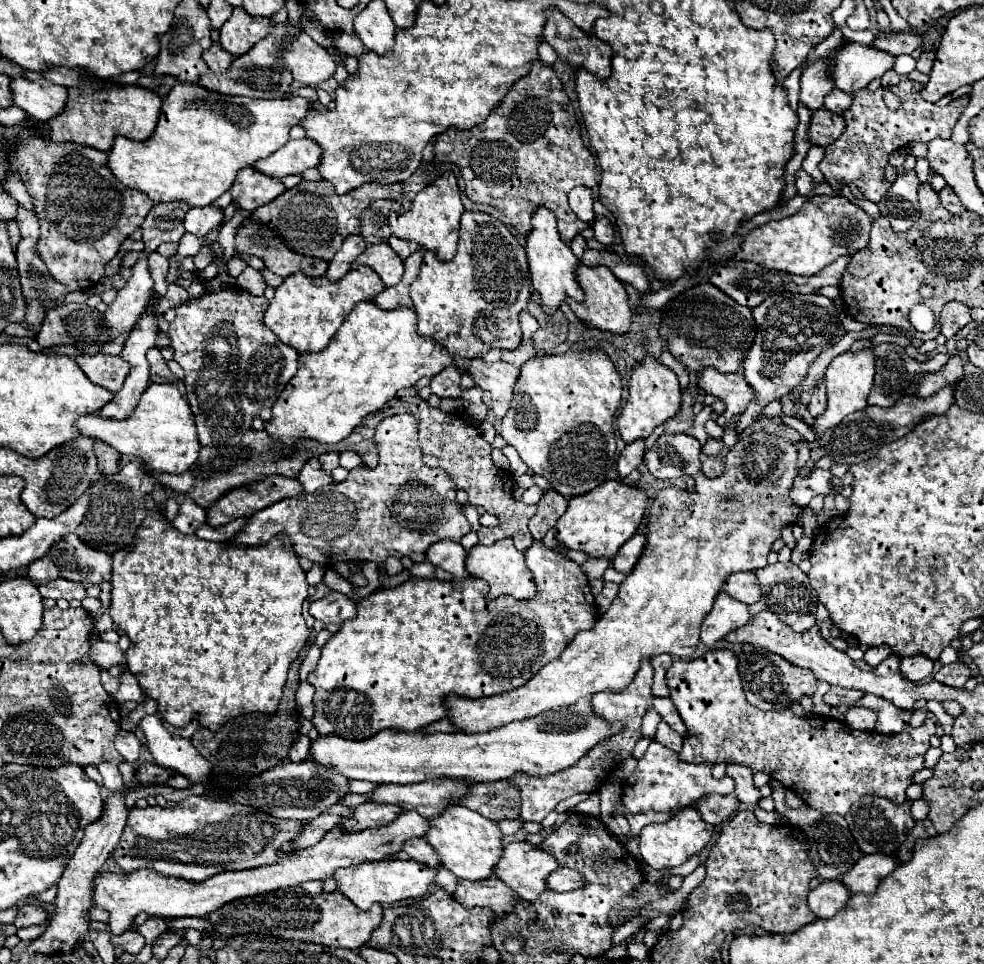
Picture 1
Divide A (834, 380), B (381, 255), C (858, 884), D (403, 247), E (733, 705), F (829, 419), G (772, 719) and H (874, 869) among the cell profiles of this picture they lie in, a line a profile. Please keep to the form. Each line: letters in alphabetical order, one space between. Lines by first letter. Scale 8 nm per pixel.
A F
B
C H
D
E G

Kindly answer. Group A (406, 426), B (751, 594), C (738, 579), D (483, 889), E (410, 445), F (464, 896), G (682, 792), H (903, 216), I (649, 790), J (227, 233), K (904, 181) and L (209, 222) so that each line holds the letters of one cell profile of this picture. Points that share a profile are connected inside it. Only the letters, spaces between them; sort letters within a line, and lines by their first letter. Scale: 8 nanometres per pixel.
A E
B C
D F
G I
H K
J
L

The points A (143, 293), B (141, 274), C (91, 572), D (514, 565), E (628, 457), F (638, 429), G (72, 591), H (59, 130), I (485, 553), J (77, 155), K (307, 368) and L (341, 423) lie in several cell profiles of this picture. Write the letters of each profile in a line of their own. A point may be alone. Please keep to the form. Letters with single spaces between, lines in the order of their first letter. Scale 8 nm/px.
A B
C
D I
E
F
G
H
J
K L

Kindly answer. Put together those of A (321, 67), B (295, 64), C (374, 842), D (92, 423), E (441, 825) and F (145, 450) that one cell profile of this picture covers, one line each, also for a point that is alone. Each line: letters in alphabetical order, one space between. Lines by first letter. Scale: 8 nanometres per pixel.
A B
C
D F
E

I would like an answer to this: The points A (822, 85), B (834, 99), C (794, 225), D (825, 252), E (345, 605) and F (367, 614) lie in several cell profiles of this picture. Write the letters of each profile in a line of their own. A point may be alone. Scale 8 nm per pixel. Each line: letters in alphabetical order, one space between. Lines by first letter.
A
B
C D
E
F

